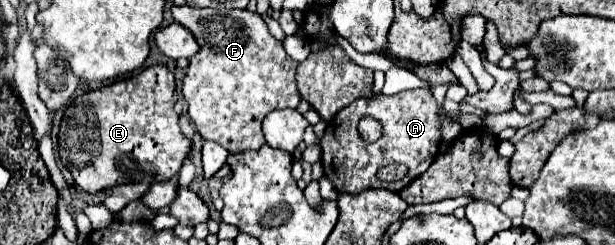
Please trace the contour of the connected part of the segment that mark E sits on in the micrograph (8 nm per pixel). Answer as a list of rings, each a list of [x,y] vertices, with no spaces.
[[[148,66],[132,78],[78,96],[64,112],[58,132],[58,156],[70,170],[74,182],[90,194],[128,182],[142,182],[146,176],[166,182],[180,172],[192,146],[192,142],[182,134],[178,120],[180,118],[174,112],[174,74],[166,66]]]

